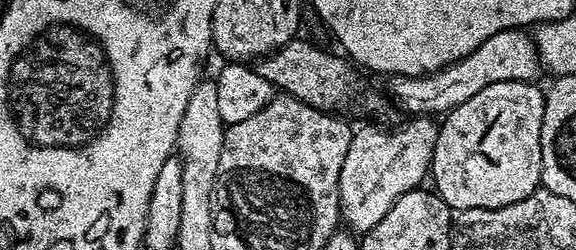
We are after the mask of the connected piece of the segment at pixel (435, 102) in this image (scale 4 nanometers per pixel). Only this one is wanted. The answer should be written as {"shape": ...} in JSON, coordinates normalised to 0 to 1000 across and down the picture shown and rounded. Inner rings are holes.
{"shape":[[[910,116],[859,128],[852,160],[839,160],[825,208],[804,224],[795,248],[771,264],[731,312],[715,312],[698,296],[674,316],[674,372],[684,412],[710,464],[771,464],[797,432],[804,400],[818,400],[825,368],[839,368],[845,336],[868,328],[925,328],[936,284],[932,192],[924,148]]]}

